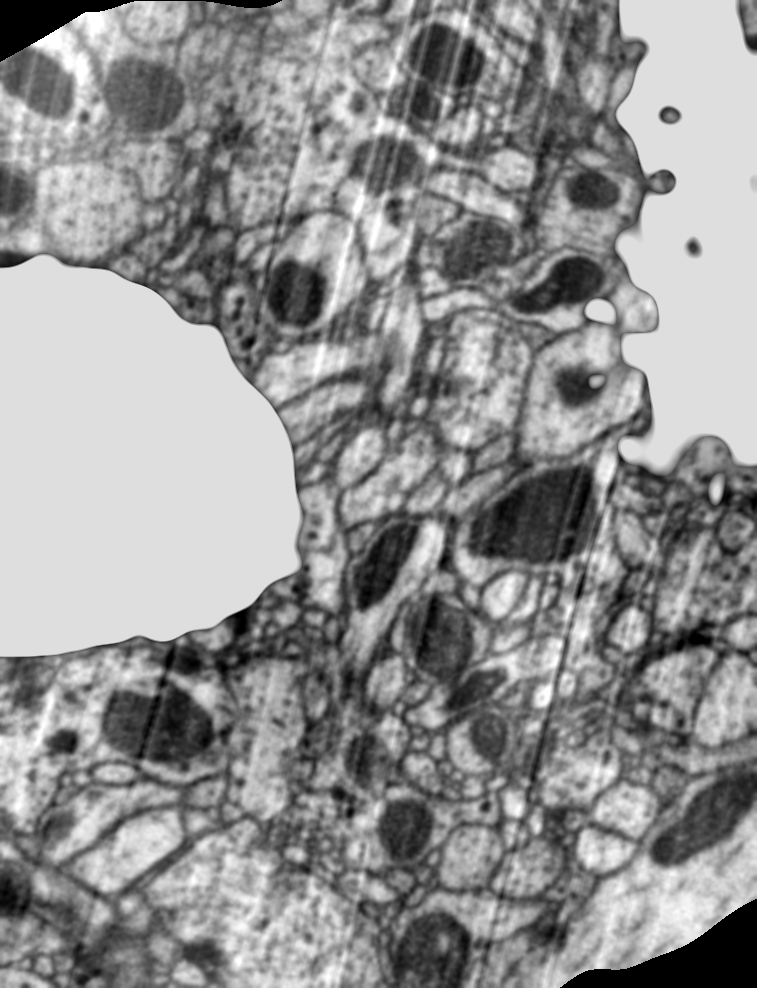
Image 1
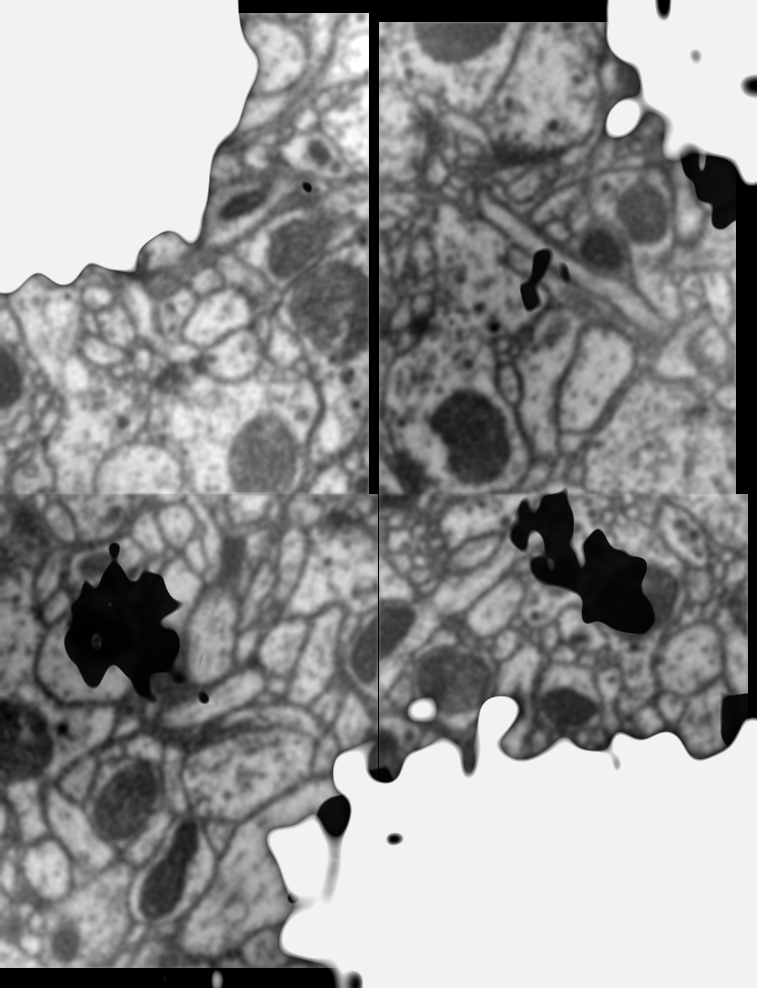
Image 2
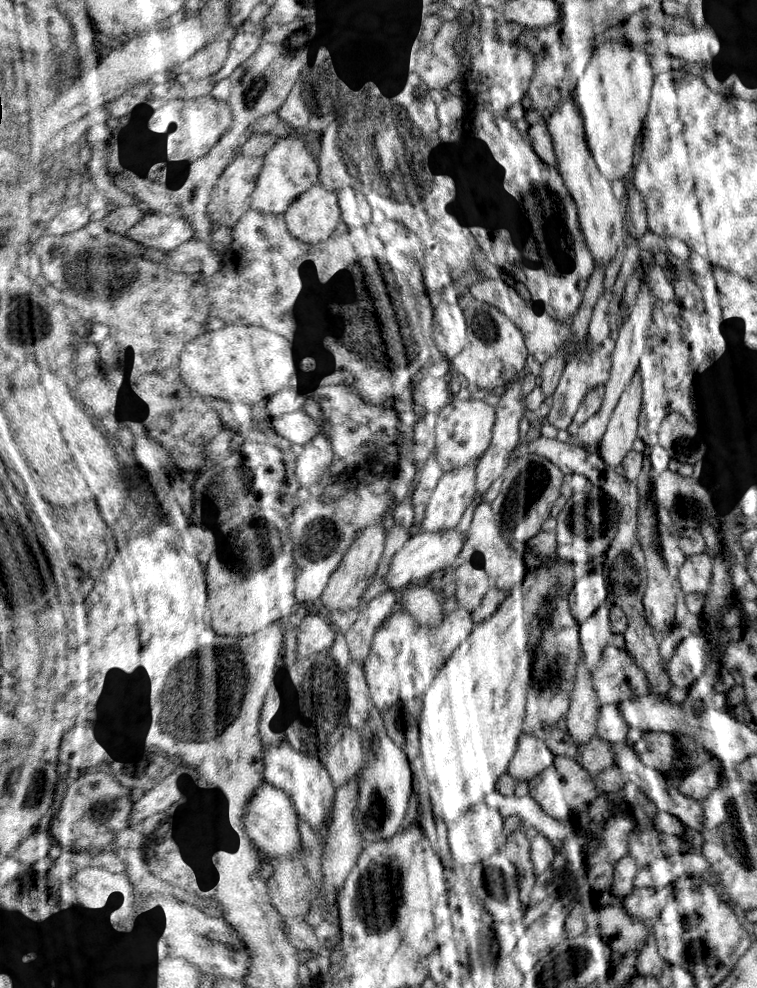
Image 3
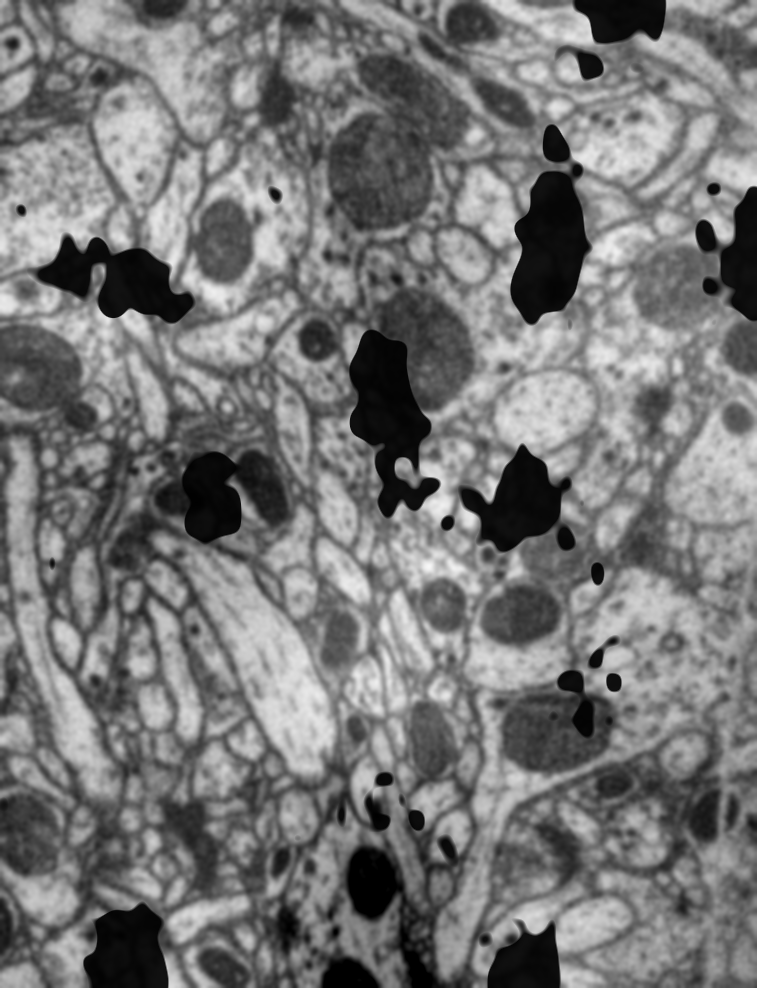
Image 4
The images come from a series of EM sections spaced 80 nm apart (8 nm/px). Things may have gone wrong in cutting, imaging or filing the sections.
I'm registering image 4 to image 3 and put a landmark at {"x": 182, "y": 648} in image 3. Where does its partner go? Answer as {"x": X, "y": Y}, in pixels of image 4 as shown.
{"x": 596, "y": 685}

